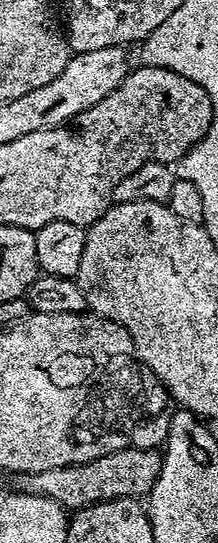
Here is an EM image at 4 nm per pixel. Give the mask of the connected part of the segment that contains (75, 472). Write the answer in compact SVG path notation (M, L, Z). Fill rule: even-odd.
M126 447L115 453L95 457L80 465L53 467L53 471L20 473L18 488L24 493L36 493L48 497L68 511L84 509L98 501L112 501L118 497L143 499L157 483L157 475L163 466L163 455L159 449L137 449Z

